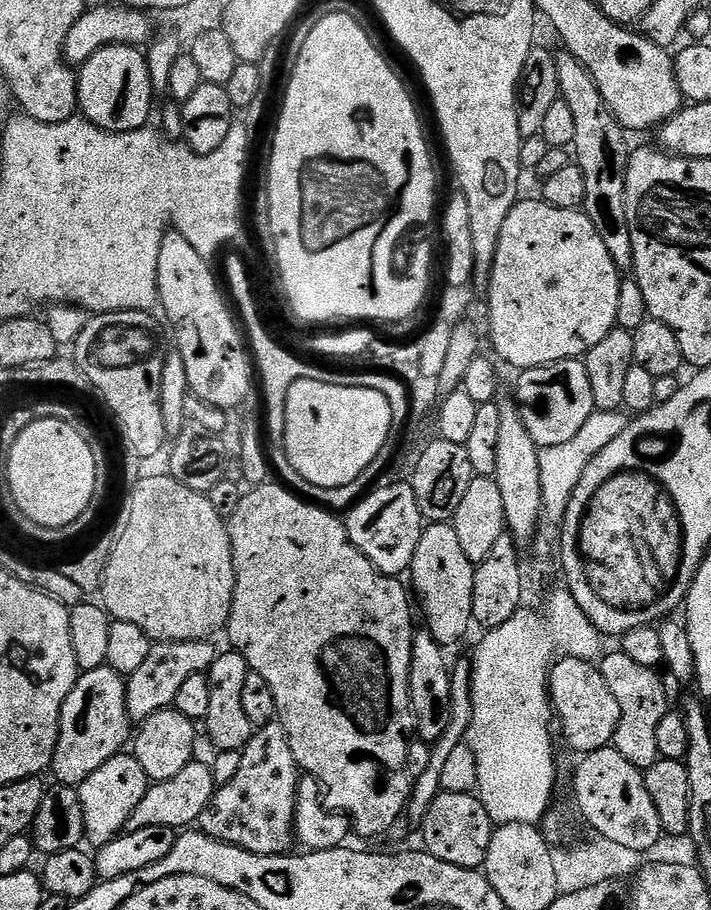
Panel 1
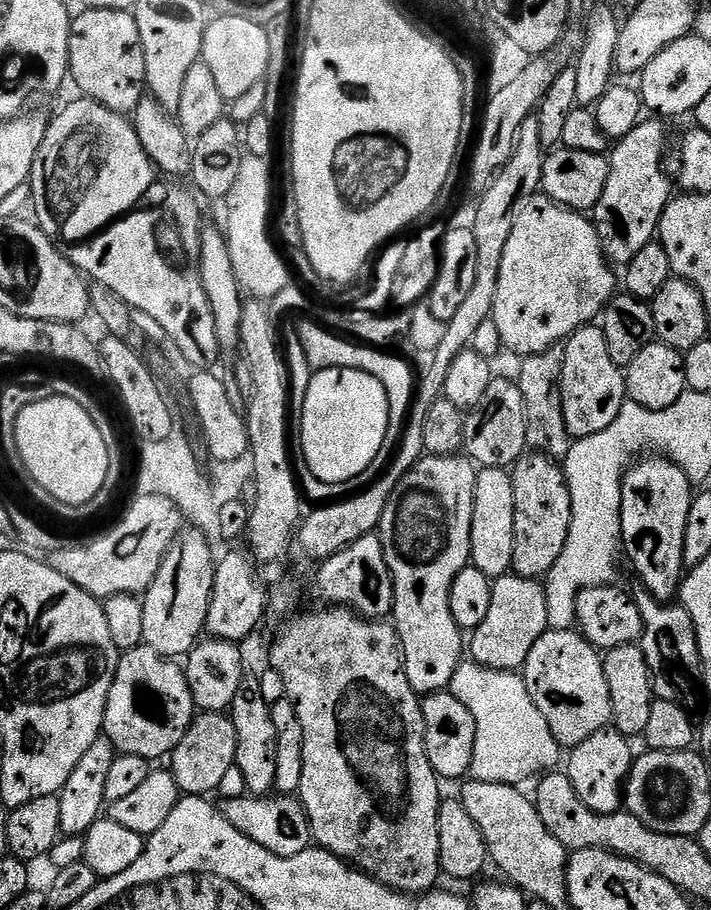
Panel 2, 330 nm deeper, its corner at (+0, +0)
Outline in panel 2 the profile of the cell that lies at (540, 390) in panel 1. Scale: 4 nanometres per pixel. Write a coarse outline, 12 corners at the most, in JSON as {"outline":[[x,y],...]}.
{"outline":[[595,323],[563,347],[572,438],[598,434],[628,399],[625,369]]}

